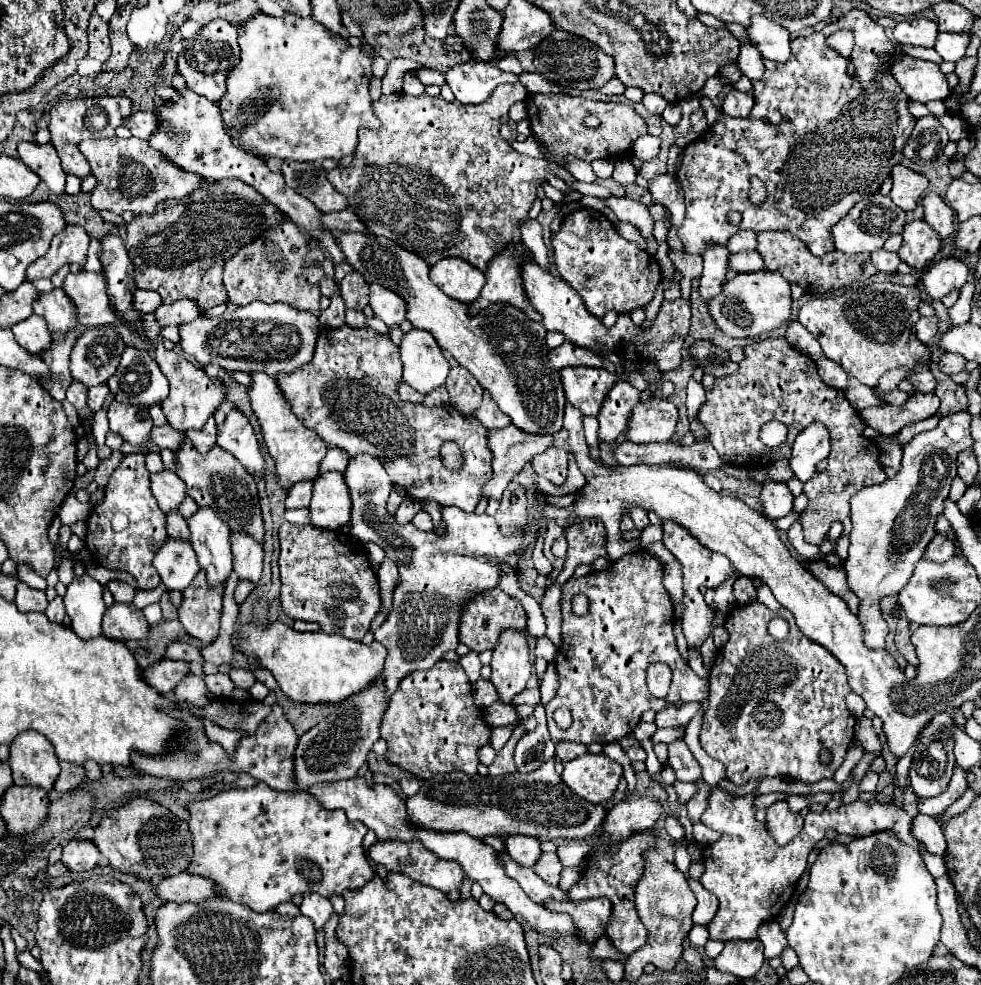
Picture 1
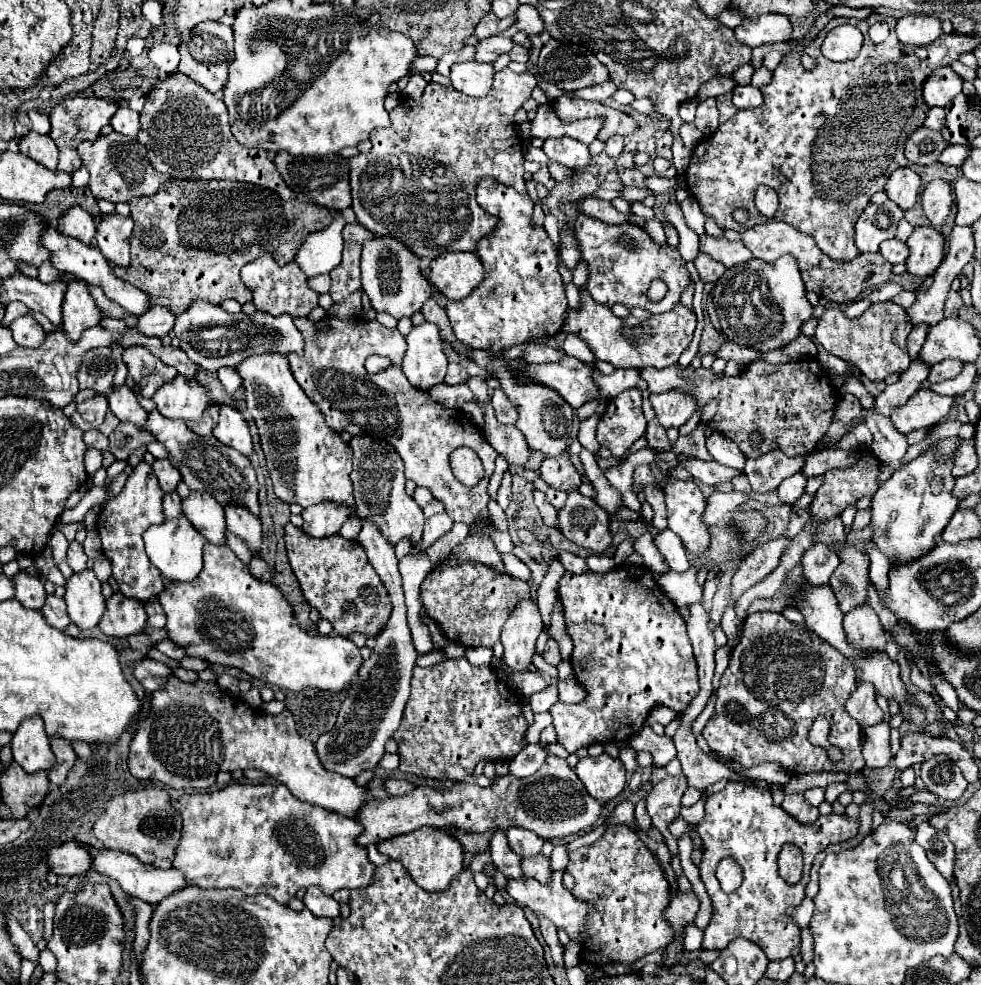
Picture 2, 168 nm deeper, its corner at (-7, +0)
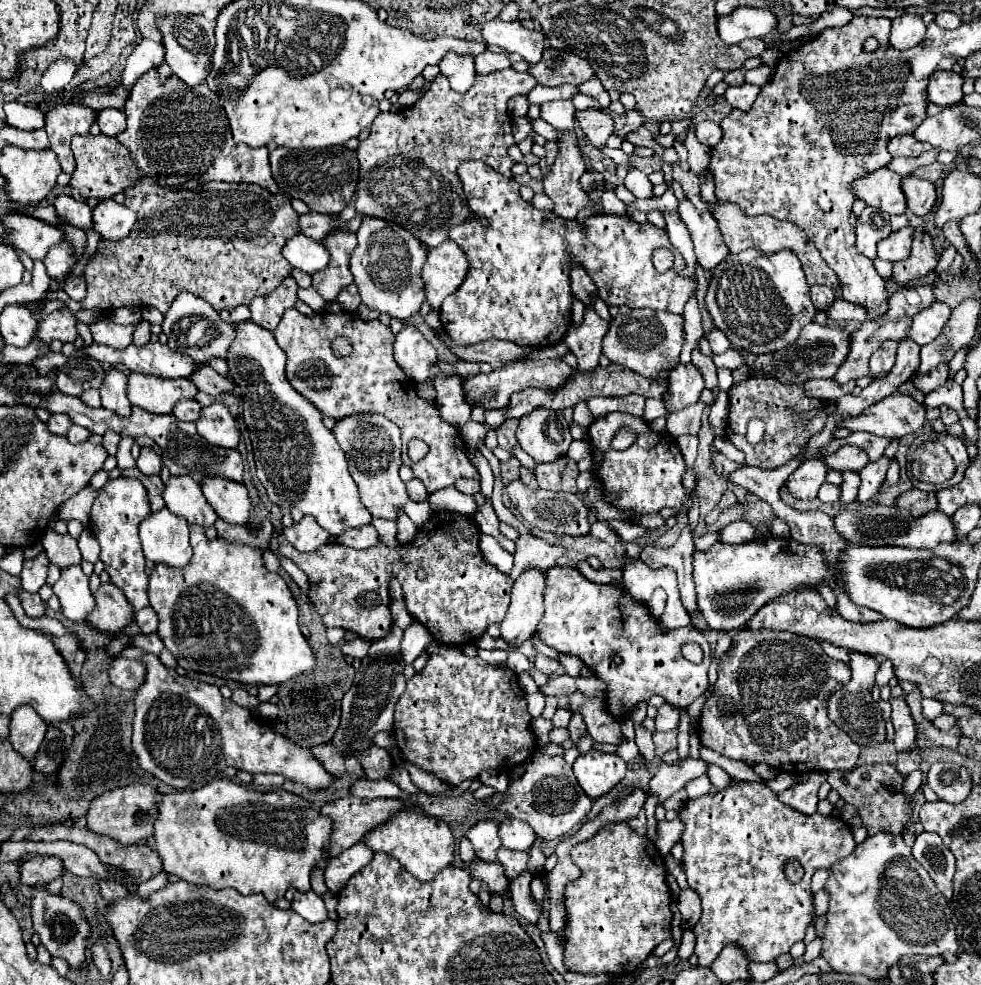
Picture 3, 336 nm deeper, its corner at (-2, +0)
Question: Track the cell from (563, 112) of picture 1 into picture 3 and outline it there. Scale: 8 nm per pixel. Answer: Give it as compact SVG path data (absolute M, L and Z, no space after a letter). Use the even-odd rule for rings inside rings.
M585 109L585 111L575 111L575 119L581 125L583 133L595 147L603 147L607 139L613 135L613 117L605 113L603 109Z

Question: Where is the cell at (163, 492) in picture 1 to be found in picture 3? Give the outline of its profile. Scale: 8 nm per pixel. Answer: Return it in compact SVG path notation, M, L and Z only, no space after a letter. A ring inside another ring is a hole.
M145 447L145 449L141 449L141 455L137 459L137 469L143 475L159 475L163 469L161 457L157 453L153 453L151 447Z

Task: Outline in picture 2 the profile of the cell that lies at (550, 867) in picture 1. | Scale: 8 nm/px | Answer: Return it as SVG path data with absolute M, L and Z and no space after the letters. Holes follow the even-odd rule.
M534 855L534 857L524 857L522 861L522 873L526 877L532 877L540 883L548 883L552 871L550 871L550 859L546 859L544 855Z

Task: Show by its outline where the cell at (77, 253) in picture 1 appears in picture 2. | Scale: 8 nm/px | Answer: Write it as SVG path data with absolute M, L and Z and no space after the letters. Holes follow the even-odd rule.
M74 205L66 213L62 213L62 217L58 219L58 231L90 245L96 235L96 223L88 211Z

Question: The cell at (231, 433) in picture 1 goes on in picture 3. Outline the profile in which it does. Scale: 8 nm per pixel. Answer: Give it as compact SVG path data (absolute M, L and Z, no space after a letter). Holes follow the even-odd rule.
M213 403L201 411L201 419L197 419L197 433L209 443L225 449L235 449L241 437L235 417L223 403Z

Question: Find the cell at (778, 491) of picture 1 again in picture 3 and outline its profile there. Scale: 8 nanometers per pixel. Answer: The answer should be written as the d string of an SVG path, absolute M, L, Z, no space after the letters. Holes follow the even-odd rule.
M817 459L817 461L805 461L785 481L787 493L793 495L795 499L801 499L801 501L815 499L819 487L825 483L827 471L829 469L825 469L825 463L821 459Z

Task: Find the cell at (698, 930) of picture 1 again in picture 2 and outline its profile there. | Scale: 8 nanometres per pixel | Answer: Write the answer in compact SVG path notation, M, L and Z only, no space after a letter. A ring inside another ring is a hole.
M686 925L682 931L682 951L700 951L702 949L702 931L694 925Z

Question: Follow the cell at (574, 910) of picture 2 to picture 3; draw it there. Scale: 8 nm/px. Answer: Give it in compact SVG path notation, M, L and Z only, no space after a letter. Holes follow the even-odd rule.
M475 861L469 865L469 873L487 883L487 887L493 891L493 893L499 893L499 895L507 895L509 891L509 879L505 877L505 869L501 867L501 863L485 863L485 861Z

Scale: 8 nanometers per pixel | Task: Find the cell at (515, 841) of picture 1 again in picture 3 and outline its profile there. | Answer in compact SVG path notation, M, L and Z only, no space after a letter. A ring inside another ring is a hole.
M505 819L499 825L499 837L503 847L511 851L529 851L537 839L533 829L519 819Z

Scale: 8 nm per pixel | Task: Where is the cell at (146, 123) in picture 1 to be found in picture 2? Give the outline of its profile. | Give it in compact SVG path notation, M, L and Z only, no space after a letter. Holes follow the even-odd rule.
M120 107L120 109L112 115L110 125L114 127L114 131L118 131L118 133L122 133L122 135L128 135L128 137L136 137L138 131L140 131L138 113L132 111L130 107Z

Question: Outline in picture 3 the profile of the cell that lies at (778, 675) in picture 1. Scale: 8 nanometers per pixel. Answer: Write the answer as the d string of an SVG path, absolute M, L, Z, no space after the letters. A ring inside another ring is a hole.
M735 629L731 631L733 647L721 657L719 679L707 703L703 705L699 721L701 745L745 763L769 763L787 773L815 771L851 771L857 767L861 747L827 717L827 701L837 689L851 679L851 669L843 661L835 661L823 653L811 637L791 635L789 631L775 629Z

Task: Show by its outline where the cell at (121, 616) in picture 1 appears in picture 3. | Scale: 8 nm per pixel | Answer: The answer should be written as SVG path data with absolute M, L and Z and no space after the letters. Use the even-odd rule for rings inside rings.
M103 583L95 593L95 601L97 601L97 607L89 617L89 623L101 633L117 635L135 617L133 605L127 601L121 589L113 587L113 583Z

